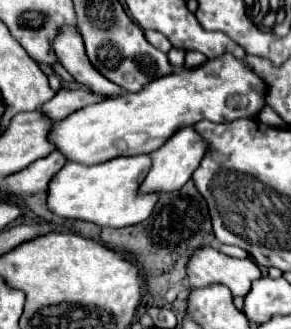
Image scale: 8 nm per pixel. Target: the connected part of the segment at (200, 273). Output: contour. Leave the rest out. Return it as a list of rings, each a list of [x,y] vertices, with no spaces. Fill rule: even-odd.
[[[213,247],[199,249],[187,267],[187,279],[189,287],[199,289],[205,285],[221,283],[229,287],[229,291],[235,297],[245,297],[251,289],[251,283],[261,277],[261,271],[257,263],[251,259],[233,259],[223,253],[219,253]]]

